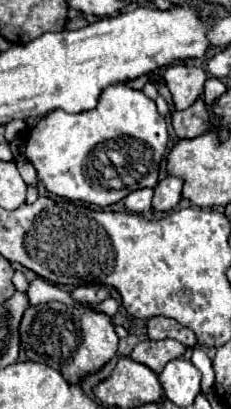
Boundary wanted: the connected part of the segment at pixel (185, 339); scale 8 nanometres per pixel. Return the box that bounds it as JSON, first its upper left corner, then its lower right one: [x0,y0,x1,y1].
[147,316,195,346]

